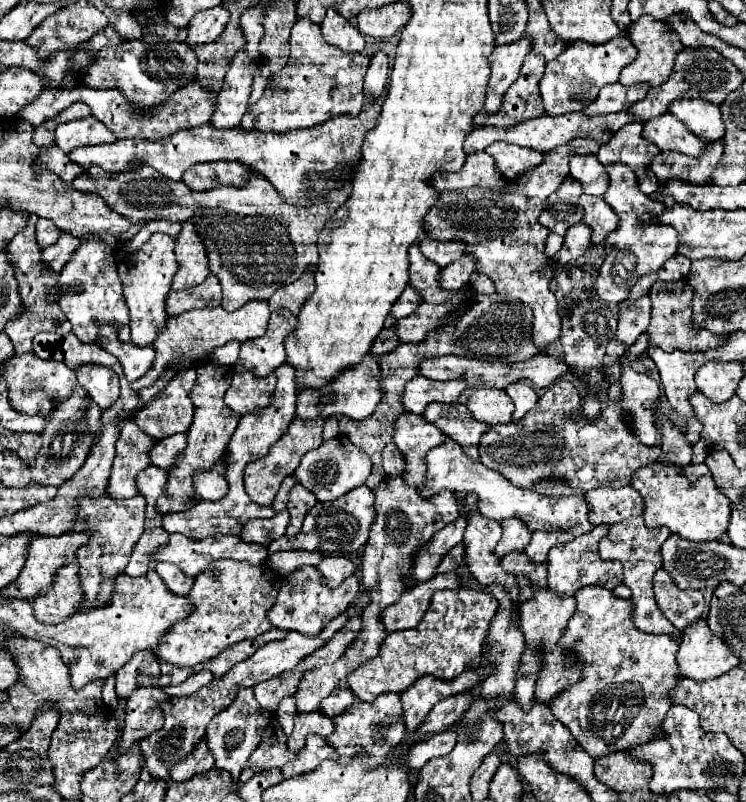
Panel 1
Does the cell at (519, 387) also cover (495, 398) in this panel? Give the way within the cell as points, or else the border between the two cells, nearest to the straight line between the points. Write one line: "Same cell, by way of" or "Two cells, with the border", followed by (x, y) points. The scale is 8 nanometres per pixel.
Two cells, with the border (505, 390), (506, 394), (512, 399), (512, 402), (514, 403), (514, 411), (511, 415), (512, 422)

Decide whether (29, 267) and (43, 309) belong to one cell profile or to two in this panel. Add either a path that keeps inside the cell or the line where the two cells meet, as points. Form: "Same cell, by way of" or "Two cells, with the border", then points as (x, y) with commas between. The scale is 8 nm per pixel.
Same cell, by way of (38, 288)

